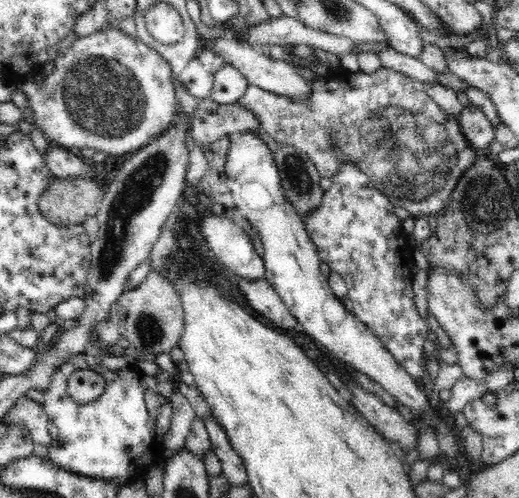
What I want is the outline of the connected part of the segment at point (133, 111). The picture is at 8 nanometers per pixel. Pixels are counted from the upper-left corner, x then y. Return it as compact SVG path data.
M111 24L103 27L101 31L95 31L91 35L77 37L72 45L71 49L67 49L65 53L57 55L54 59L53 71L48 76L45 76L39 85L36 85L33 77L23 77L23 80L18 81L16 84L17 89L22 91L26 101L30 103L32 122L39 130L43 131L44 137L51 140L53 145L62 146L66 149L91 147L91 149L108 154L123 155L124 153L134 153L138 148L147 145L147 142L159 137L172 124L179 109L179 103L173 89L171 66L155 50L149 48L149 45L137 41L136 38L133 39L131 36L127 36L119 28Z

